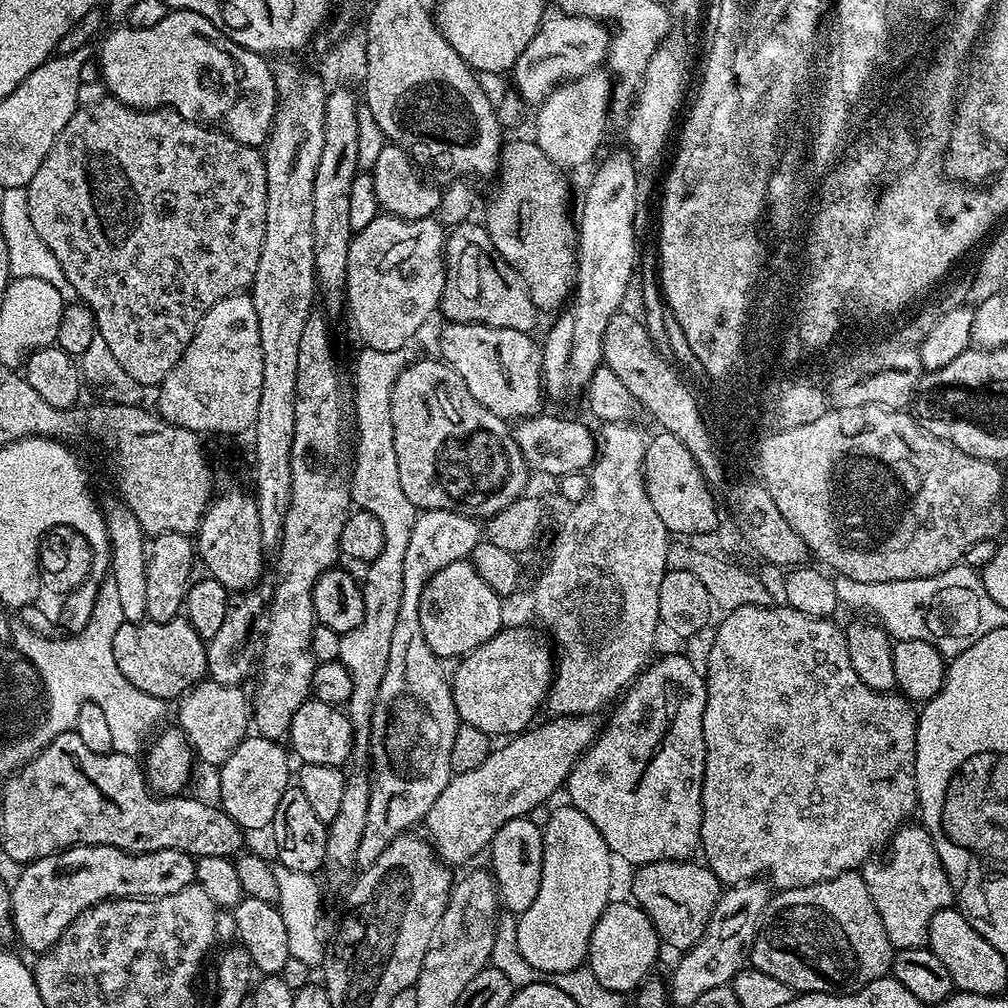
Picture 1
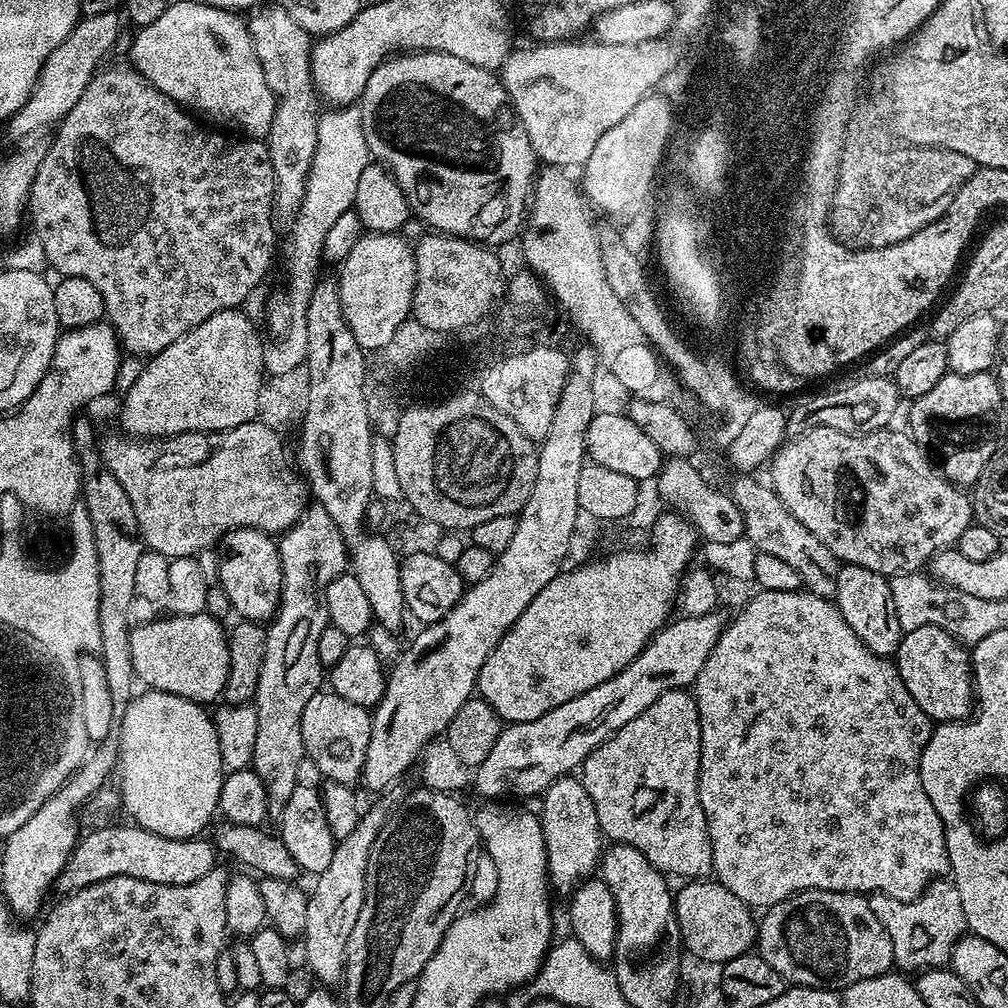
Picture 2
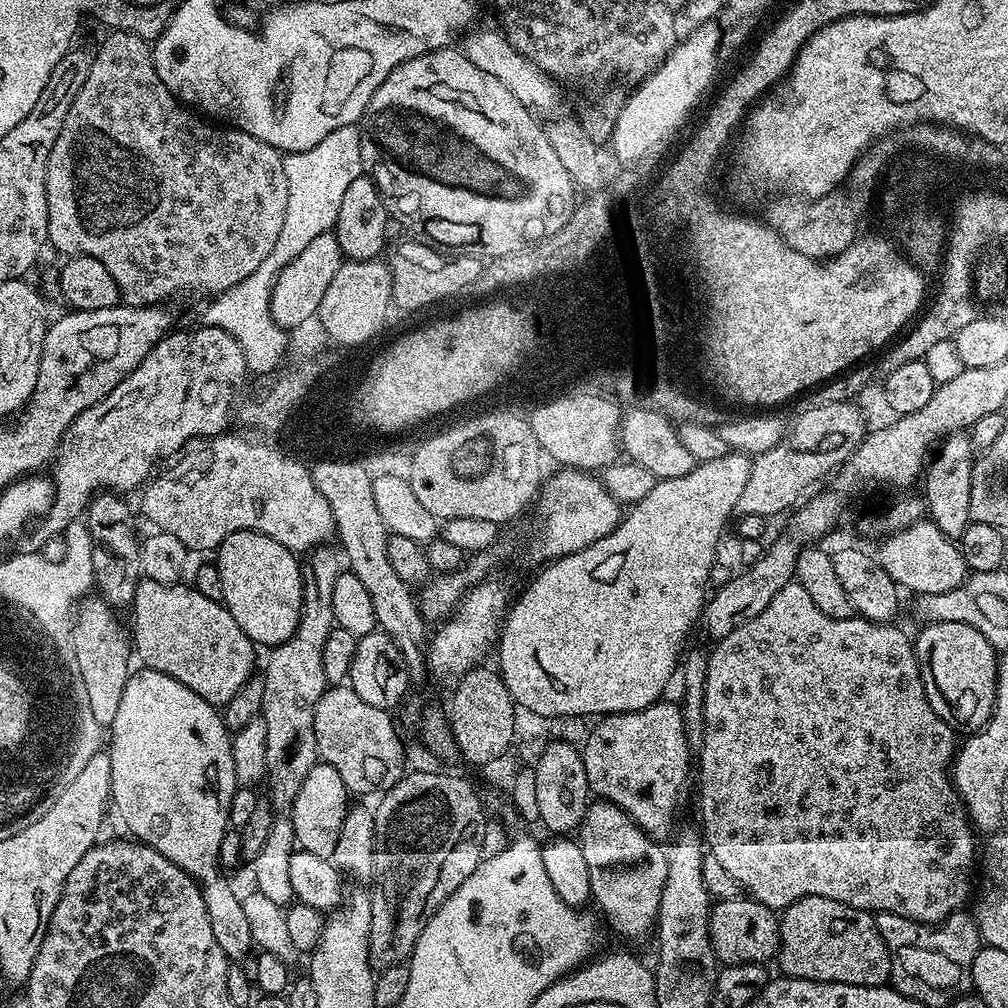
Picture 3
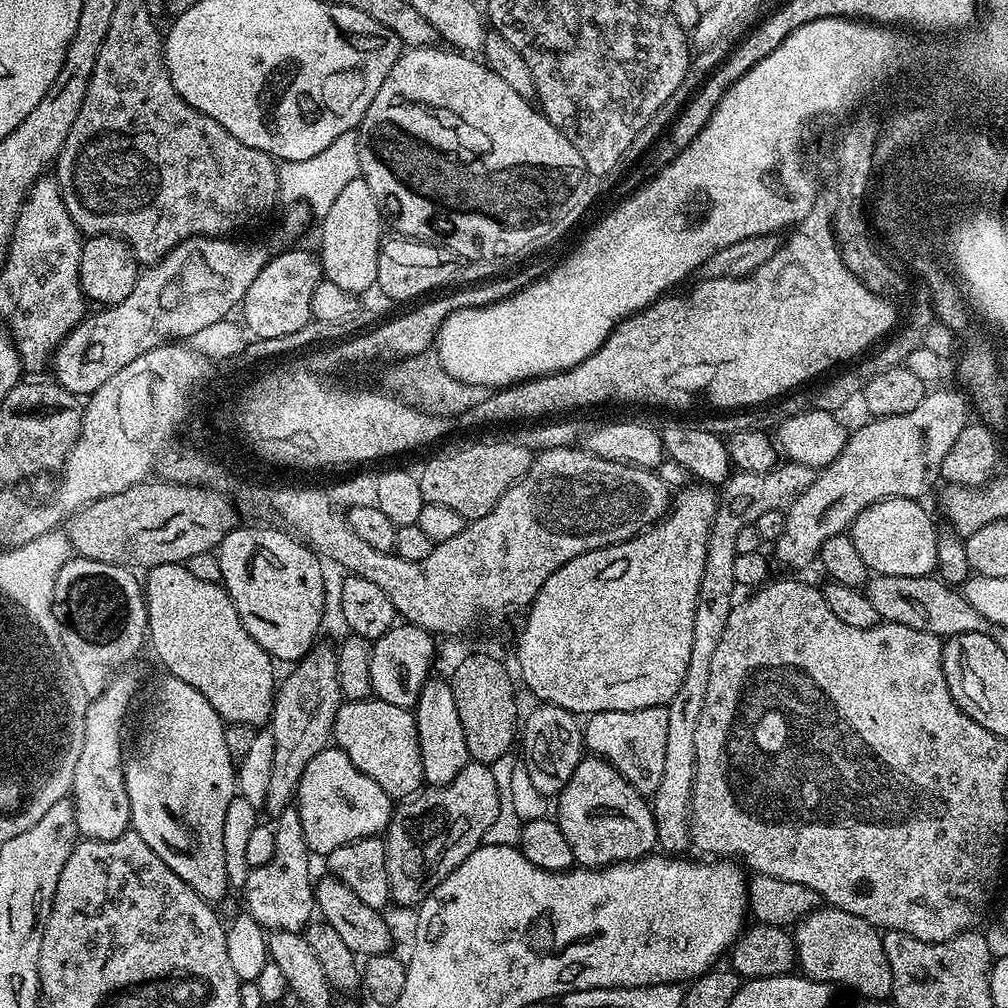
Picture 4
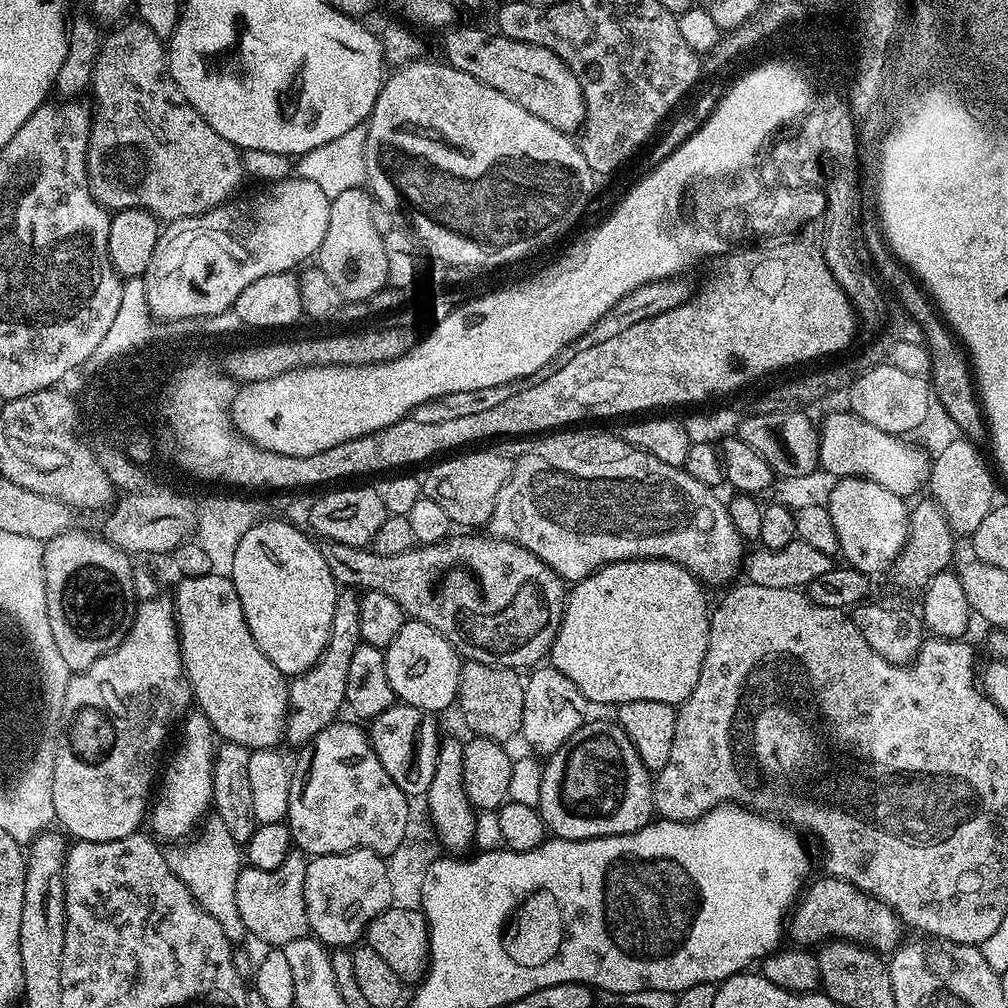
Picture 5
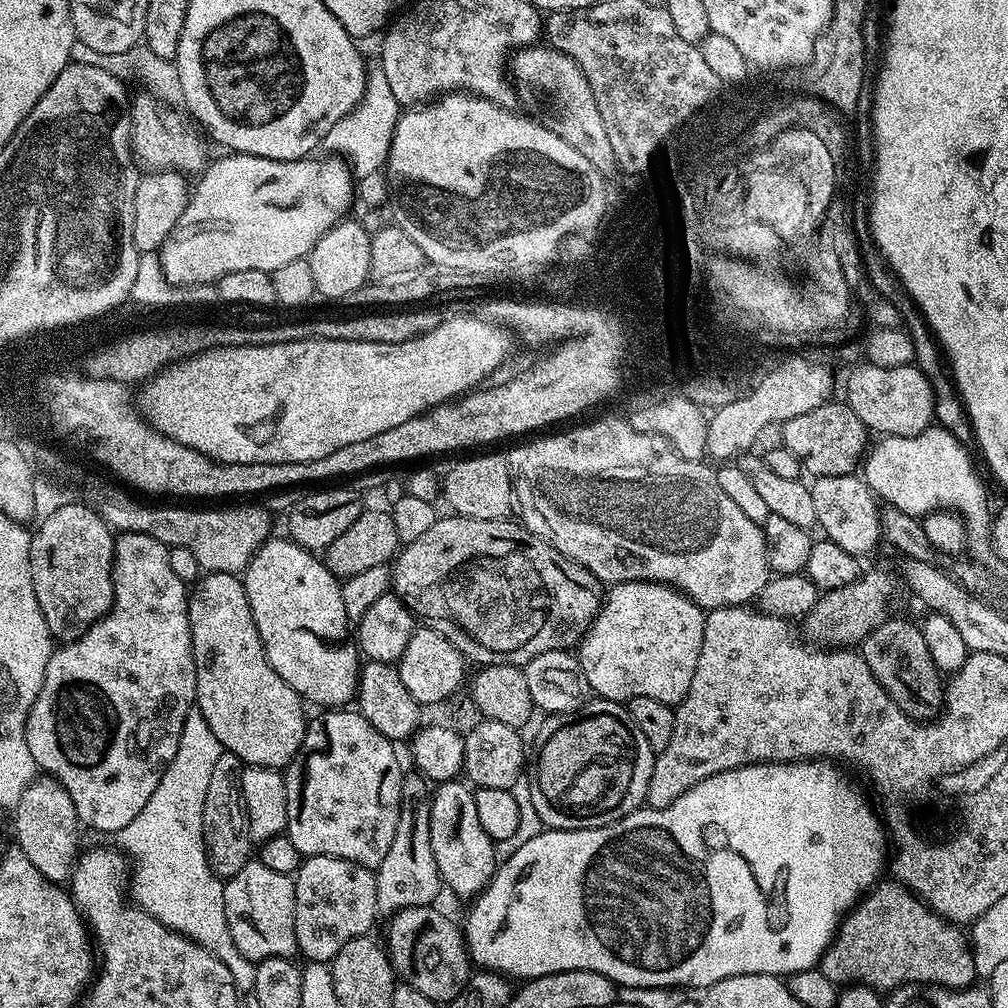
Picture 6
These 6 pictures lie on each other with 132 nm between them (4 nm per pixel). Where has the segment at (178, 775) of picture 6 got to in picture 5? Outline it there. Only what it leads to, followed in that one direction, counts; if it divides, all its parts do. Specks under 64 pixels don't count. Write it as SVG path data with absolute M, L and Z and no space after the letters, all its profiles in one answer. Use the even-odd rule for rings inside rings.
M218 815L207 817L203 832L205 836L200 840L173 847L176 849L172 851L169 849L166 854L167 862L192 896L219 922L228 940L238 944L248 934L237 906L237 880L242 867L242 850Z

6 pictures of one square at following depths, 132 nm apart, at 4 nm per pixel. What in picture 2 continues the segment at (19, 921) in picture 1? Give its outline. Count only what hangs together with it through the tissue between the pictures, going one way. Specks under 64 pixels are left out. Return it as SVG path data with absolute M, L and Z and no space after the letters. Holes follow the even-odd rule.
M132 822L127 823L112 824L109 828L96 828L93 832L85 831L77 839L76 849L72 851L66 866L60 871L55 887L61 888L61 893L71 894L94 882L119 876L142 878L142 882L186 886L190 882L198 882L198 878L206 878L206 874L210 874L210 870L218 866L218 849L211 839L162 838L162 834L137 828Z

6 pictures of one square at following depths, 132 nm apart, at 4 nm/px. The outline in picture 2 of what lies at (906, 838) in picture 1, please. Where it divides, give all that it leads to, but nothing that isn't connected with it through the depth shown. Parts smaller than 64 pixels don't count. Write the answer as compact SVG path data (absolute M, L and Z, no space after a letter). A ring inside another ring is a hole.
M948 878L933 880L924 889L923 894L913 900L899 900L881 892L873 892L868 896L868 905L870 910L874 910L874 918L882 922L886 934L890 934L890 942L894 950L892 963L904 974L919 974L926 968L945 967L951 961L954 946L961 936L965 935L968 926L966 914L962 914L962 898L958 898L958 890Z

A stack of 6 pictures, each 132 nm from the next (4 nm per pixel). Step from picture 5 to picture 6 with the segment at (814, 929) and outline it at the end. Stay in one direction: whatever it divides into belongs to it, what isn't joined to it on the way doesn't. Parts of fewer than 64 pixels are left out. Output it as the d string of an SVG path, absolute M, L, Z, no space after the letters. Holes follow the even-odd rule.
M880 882L871 890L864 893L863 896L857 900L855 906L848 911L847 916L840 922L840 927L836 930L836 937L834 937L828 944L828 948L824 951L822 957L822 971L826 974L826 978L830 978L830 982L834 982L837 986L847 986L850 984L865 984L868 988L875 988L881 994L887 994L900 988L904 984L938 984L941 988L966 988L969 987L977 979L976 967L974 966L974 958L972 957L972 946L967 935L964 936L959 927L953 924L950 920L944 920L938 913L929 908L920 897L915 896L914 893L907 886L899 882L891 882L892 884L884 884Z

